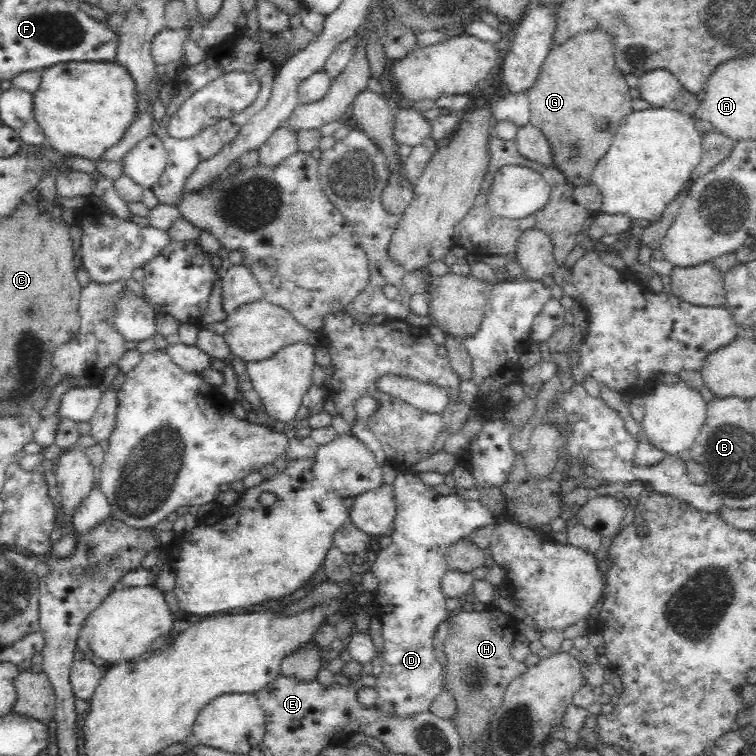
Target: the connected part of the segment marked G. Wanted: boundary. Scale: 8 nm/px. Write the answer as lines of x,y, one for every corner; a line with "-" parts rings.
580,32
560,46
553,46
533,82
527,90
529,122
548,139
552,150
552,166
556,167
574,187
590,182
597,162
606,155
618,132
618,124
632,112
630,88
624,76
616,70
612,60
613,40
603,32

